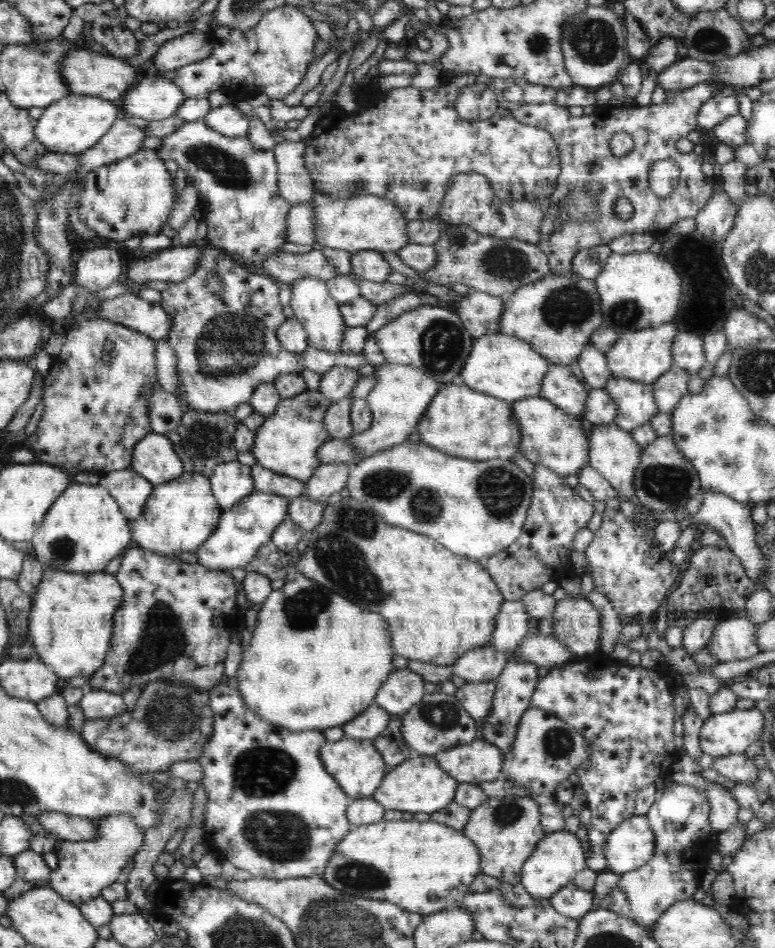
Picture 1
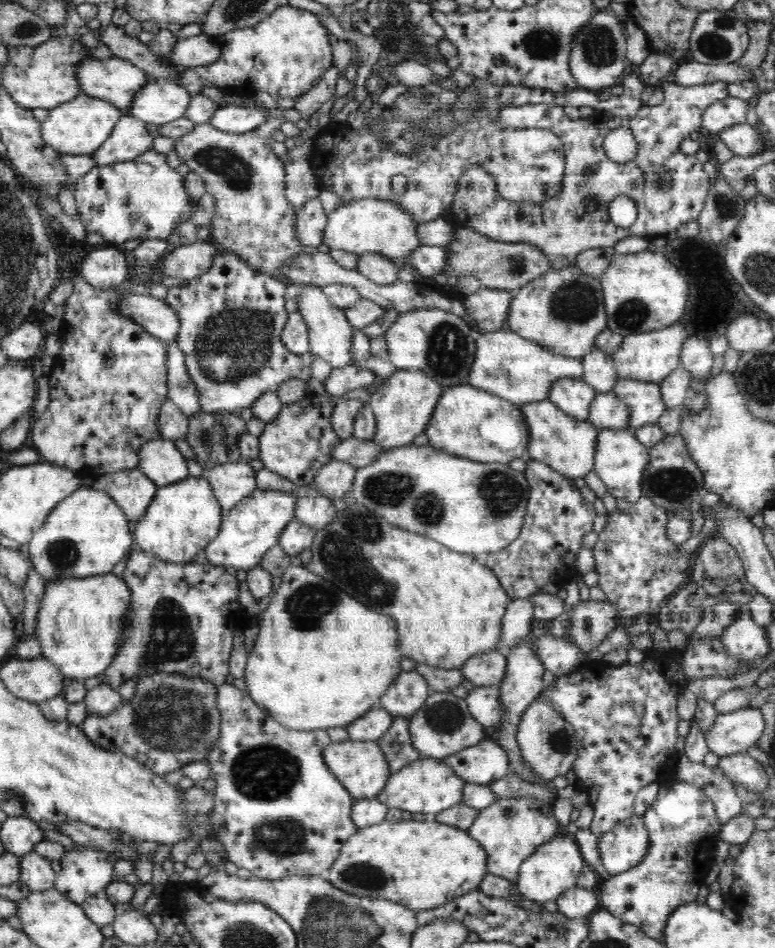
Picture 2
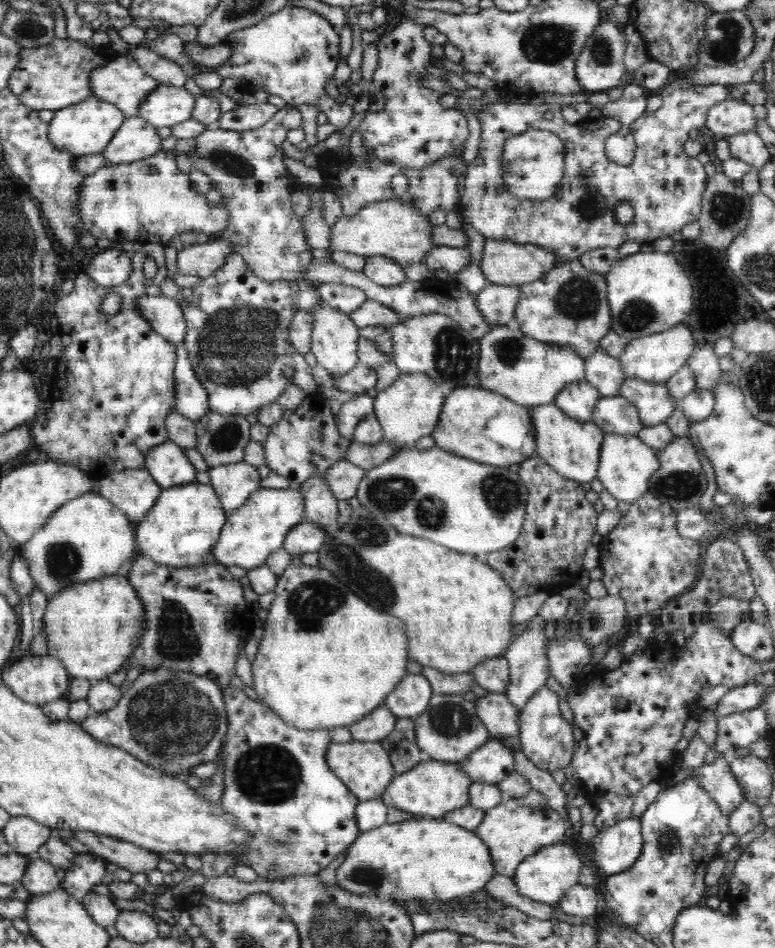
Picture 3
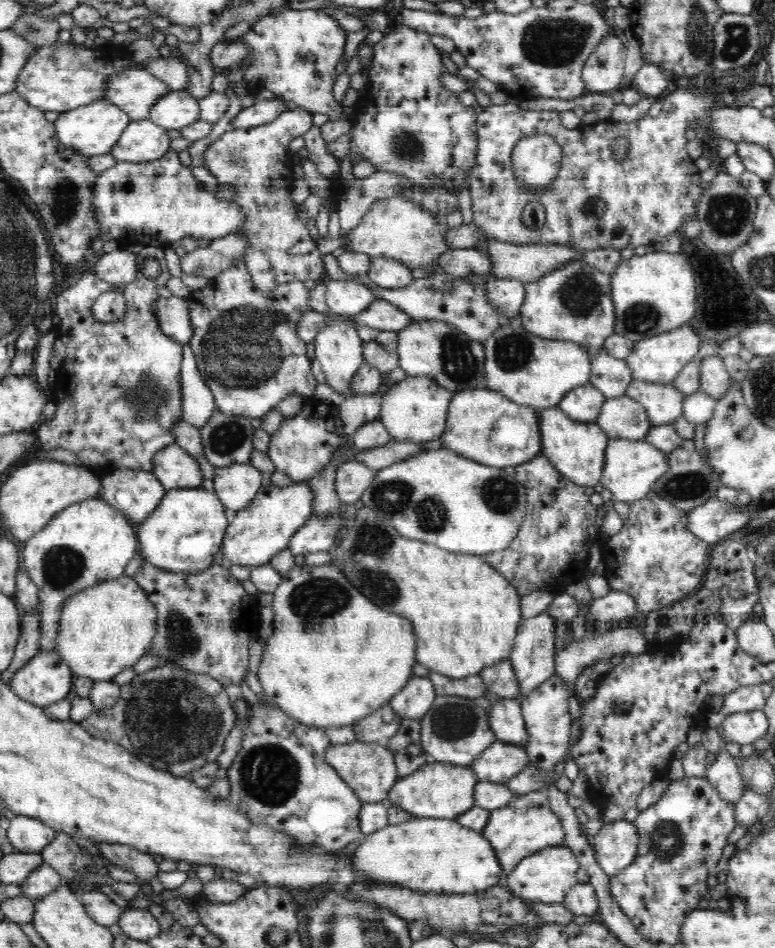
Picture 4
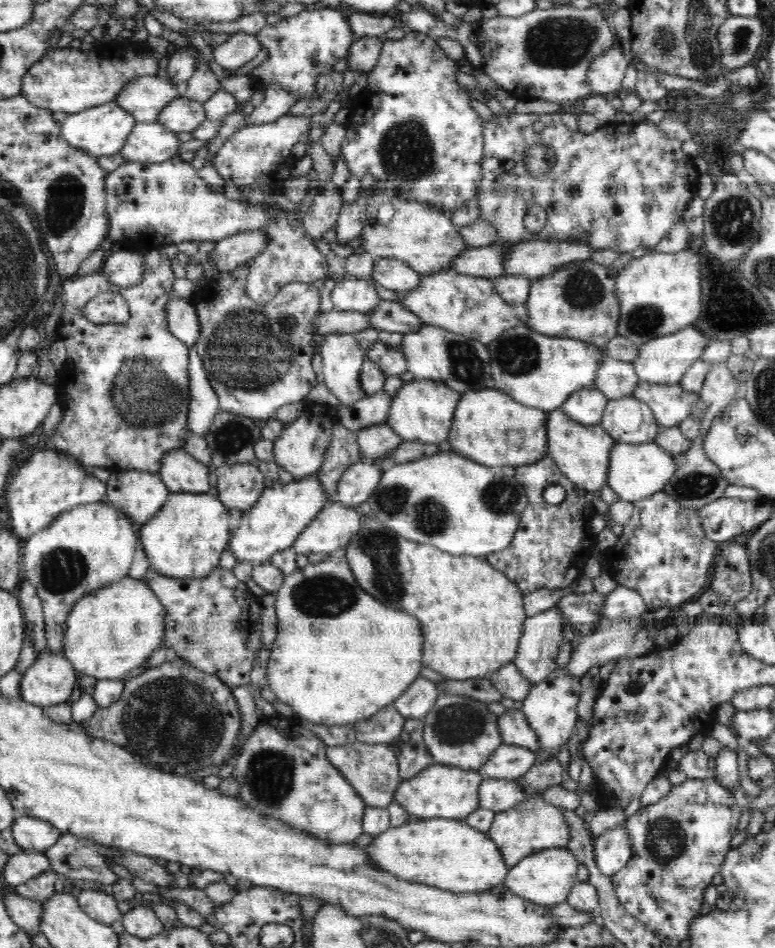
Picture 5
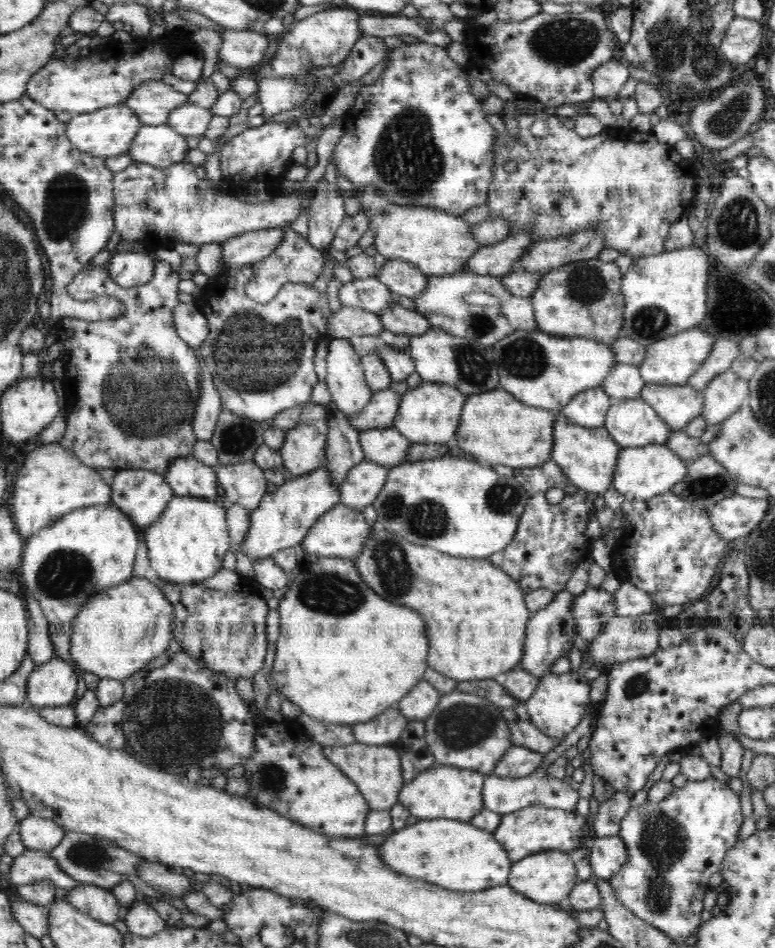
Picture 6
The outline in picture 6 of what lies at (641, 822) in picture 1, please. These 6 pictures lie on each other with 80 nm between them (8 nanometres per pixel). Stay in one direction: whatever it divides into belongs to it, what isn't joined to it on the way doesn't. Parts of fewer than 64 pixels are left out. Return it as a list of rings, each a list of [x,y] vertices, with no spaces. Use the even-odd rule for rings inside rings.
[[[620,835],[595,837],[590,848],[590,864],[593,875],[602,880],[610,880],[623,867],[628,858],[626,843]]]

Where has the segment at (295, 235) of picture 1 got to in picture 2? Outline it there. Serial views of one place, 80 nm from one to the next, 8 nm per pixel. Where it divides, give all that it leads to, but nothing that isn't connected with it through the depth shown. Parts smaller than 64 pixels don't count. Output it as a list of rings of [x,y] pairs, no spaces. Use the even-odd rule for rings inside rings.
[[[319,197],[306,202],[300,210],[297,210],[295,220],[295,233],[297,239],[304,246],[324,248],[322,235],[327,223],[327,215],[322,208]]]

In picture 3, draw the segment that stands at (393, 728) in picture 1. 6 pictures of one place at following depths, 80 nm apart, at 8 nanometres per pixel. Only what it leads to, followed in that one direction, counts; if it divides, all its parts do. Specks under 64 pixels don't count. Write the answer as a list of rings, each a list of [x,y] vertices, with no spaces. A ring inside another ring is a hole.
[[[397,717],[395,727],[387,737],[379,740],[390,757],[395,774],[403,773],[416,763],[428,761],[429,755],[420,750],[415,739],[413,718]]]

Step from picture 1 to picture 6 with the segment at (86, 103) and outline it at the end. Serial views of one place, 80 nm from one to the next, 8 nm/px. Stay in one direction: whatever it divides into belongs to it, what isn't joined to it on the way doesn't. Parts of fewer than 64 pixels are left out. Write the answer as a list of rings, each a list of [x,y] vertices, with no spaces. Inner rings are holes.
[[[124,103],[111,107],[101,108],[99,111],[73,114],[67,123],[65,135],[67,139],[81,151],[88,152],[92,156],[108,158],[120,156],[128,152],[130,143],[142,126],[140,119]]]

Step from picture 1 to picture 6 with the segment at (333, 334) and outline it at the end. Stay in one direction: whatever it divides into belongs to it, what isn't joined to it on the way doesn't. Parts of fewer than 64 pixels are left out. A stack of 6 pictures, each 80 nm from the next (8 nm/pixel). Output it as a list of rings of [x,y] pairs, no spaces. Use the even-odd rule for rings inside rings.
[[[348,339],[328,340],[325,381],[336,407],[345,415],[362,412],[372,400],[372,390],[367,385],[361,356],[356,354]]]

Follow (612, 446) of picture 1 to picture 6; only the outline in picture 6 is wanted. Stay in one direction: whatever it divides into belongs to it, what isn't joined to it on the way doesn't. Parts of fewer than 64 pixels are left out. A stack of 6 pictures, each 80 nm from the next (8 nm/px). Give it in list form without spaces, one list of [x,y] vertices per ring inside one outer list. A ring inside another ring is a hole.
[[[655,443],[642,447],[622,447],[619,451],[611,484],[630,501],[645,501],[662,494],[688,474],[684,461],[665,445]]]

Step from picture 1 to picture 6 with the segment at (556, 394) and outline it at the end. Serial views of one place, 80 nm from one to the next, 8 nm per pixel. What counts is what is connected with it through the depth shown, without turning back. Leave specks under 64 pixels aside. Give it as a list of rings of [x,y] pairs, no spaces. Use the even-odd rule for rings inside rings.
[[[600,387],[588,389],[576,397],[561,411],[571,424],[586,428],[604,427],[606,414],[614,401]]]

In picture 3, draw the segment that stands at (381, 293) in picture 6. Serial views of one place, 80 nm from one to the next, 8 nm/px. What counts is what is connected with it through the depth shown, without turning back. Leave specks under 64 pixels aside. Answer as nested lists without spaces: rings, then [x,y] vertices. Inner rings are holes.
[[[330,282],[317,285],[316,288],[321,294],[321,299],[330,308],[348,314],[359,309],[365,303],[365,300],[368,299],[363,290],[350,285]]]

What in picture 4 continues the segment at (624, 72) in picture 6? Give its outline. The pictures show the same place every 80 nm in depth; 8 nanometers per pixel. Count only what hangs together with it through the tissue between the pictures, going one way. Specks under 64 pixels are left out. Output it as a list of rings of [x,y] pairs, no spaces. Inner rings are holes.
[[[612,29],[604,35],[582,67],[585,88],[592,93],[608,93],[620,88],[624,80],[626,52],[618,31]]]

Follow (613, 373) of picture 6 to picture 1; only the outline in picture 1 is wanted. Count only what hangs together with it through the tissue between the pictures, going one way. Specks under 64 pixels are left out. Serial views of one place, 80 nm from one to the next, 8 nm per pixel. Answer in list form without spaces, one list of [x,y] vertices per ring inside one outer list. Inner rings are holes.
[[[592,343],[586,345],[574,361],[580,367],[582,376],[590,388],[605,388],[607,380],[612,377],[605,353]]]

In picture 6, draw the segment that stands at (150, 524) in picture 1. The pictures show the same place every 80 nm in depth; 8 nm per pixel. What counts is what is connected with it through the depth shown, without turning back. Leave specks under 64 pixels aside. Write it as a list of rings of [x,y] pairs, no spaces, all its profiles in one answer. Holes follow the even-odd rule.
[[[174,495],[165,511],[150,527],[141,530],[145,536],[150,567],[160,579],[170,583],[199,583],[222,569],[224,554],[230,546],[226,508],[216,500],[188,495]]]

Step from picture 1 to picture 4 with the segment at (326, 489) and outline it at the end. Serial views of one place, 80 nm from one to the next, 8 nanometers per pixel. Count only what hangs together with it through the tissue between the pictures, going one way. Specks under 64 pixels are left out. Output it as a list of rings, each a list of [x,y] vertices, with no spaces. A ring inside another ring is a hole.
[[[355,460],[340,464],[336,470],[335,489],[342,504],[354,504],[360,500],[376,474],[378,472]]]

